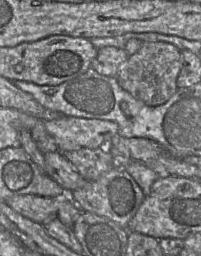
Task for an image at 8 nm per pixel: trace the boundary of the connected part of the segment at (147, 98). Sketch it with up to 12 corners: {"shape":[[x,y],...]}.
{"shape":[[142,42],[119,69],[118,84],[148,106],[178,89],[181,51]]}

